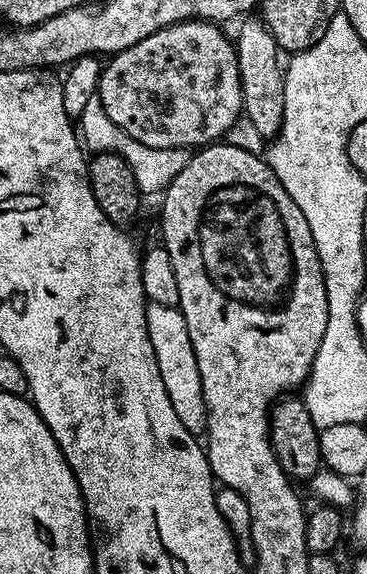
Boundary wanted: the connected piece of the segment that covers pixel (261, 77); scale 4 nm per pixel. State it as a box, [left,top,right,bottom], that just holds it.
[234,17,284,140]

